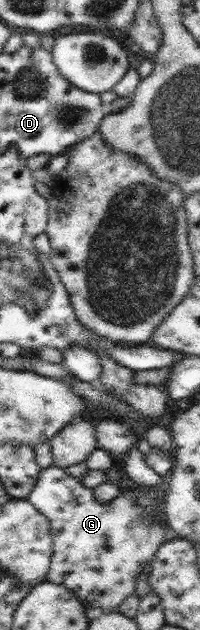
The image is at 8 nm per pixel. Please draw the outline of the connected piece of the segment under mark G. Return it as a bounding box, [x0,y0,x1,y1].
[27,465,172,608]

